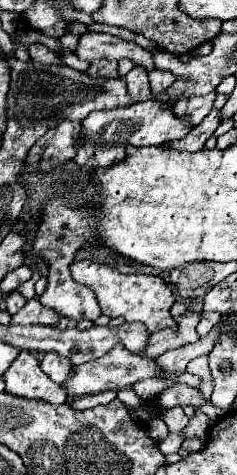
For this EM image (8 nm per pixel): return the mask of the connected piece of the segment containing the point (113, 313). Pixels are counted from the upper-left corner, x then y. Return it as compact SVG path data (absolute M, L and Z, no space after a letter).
M82 260L82 262L72 262L70 264L72 278L78 284L90 286L96 292L96 298L100 302L102 314L108 318L122 316L128 324L132 322L142 322L148 332L158 332L164 328L176 328L174 318L170 316L170 308L176 302L174 292L166 286L166 282L160 276L148 276L148 274L122 274L110 266L96 264L92 260Z

